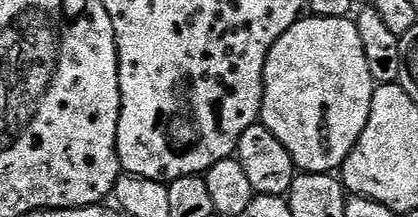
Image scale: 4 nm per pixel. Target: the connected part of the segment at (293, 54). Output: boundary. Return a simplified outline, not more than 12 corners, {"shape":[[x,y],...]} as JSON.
{"shape":[[351,17],[270,48],[259,121],[297,171],[339,171],[374,83]]}

